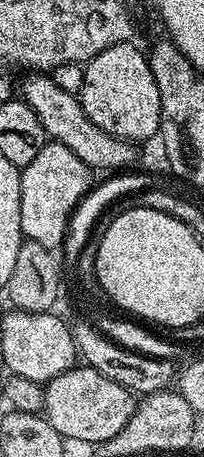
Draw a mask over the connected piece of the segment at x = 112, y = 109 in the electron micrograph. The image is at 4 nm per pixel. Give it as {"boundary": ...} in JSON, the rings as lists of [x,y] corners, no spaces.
{"boundary":[[[135,42],[119,43],[98,53],[84,67],[84,84],[78,96],[84,111],[106,133],[119,139],[141,141],[157,134],[160,130],[160,94],[154,73],[148,64],[148,56],[135,47]]]}

